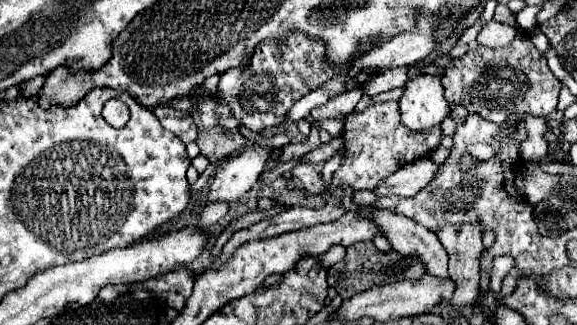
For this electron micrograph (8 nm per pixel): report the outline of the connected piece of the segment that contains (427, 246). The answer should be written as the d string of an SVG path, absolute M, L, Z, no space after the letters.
M375 209L371 211L371 217L395 251L399 251L401 255L419 255L427 265L429 275L449 277L447 251L443 251L443 245L439 243L439 239L435 239L433 231L389 209Z

